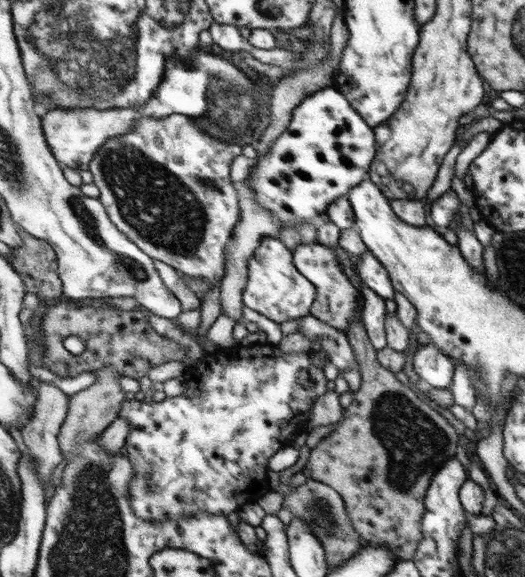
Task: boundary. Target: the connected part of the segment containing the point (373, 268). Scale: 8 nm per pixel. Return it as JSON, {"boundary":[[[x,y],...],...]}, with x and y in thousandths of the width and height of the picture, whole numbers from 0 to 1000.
{"boundary":[[[703,433],[684,442],[684,459],[680,459],[684,478],[714,510],[730,518],[750,518],[752,501],[737,466],[722,454],[722,449]]]}

